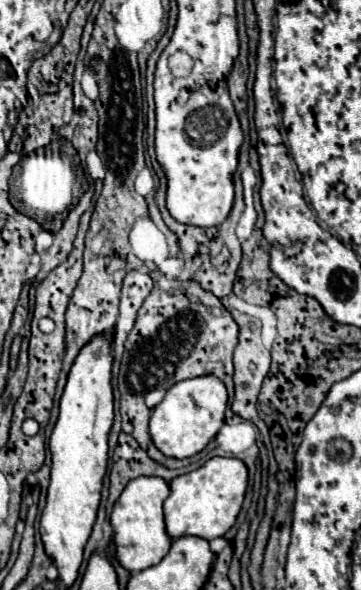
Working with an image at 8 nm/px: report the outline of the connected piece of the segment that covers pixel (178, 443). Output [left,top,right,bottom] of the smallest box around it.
[150,374,228,458]

